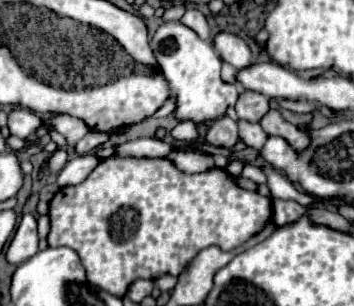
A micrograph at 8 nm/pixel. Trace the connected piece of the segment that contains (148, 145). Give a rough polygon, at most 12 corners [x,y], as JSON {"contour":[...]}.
{"contour":[[134,139],[118,157],[166,157],[174,147],[160,139]]}

